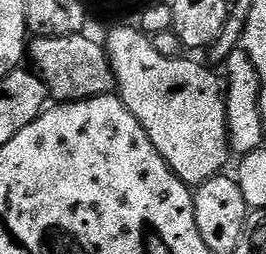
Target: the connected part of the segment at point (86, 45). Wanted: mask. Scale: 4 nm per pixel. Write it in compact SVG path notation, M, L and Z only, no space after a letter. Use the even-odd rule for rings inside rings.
M89 34L81 35L43 35L34 37L28 43L28 63L35 75L46 86L49 98L58 103L75 103L81 99L95 99L101 95L111 94L115 90L114 70L110 58L106 55L105 46L94 39L89 39Z

